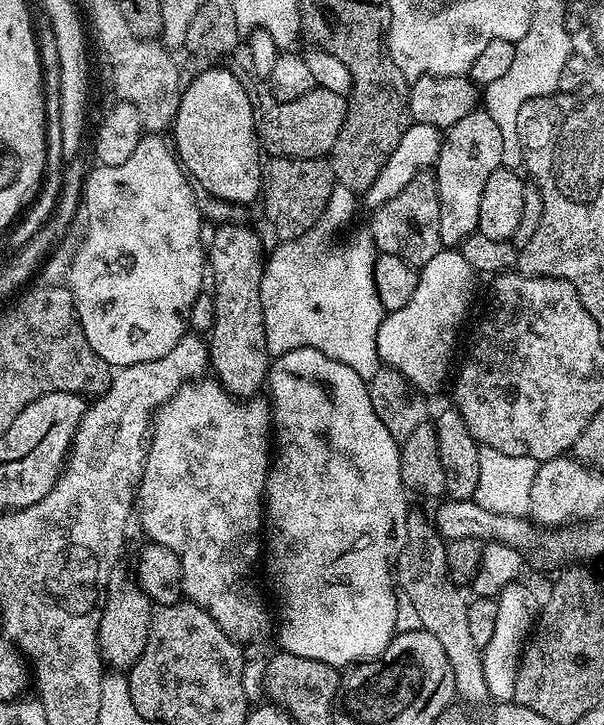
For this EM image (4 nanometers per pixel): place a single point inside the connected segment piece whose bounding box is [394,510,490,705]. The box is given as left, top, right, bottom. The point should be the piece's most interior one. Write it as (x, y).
(420, 571)

